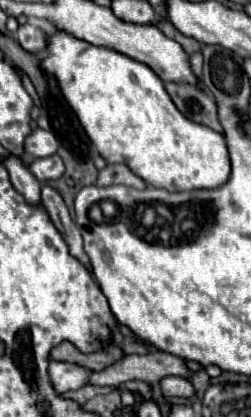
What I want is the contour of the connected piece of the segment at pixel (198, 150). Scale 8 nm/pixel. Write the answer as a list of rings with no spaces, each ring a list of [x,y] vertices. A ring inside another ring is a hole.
[[[61,28],[47,36],[47,52],[49,56],[41,62],[43,72],[57,80],[83,130],[109,164],[127,164],[149,186],[169,192],[217,188],[227,182],[231,166],[225,138],[187,120],[147,64],[111,48],[93,46]]]

